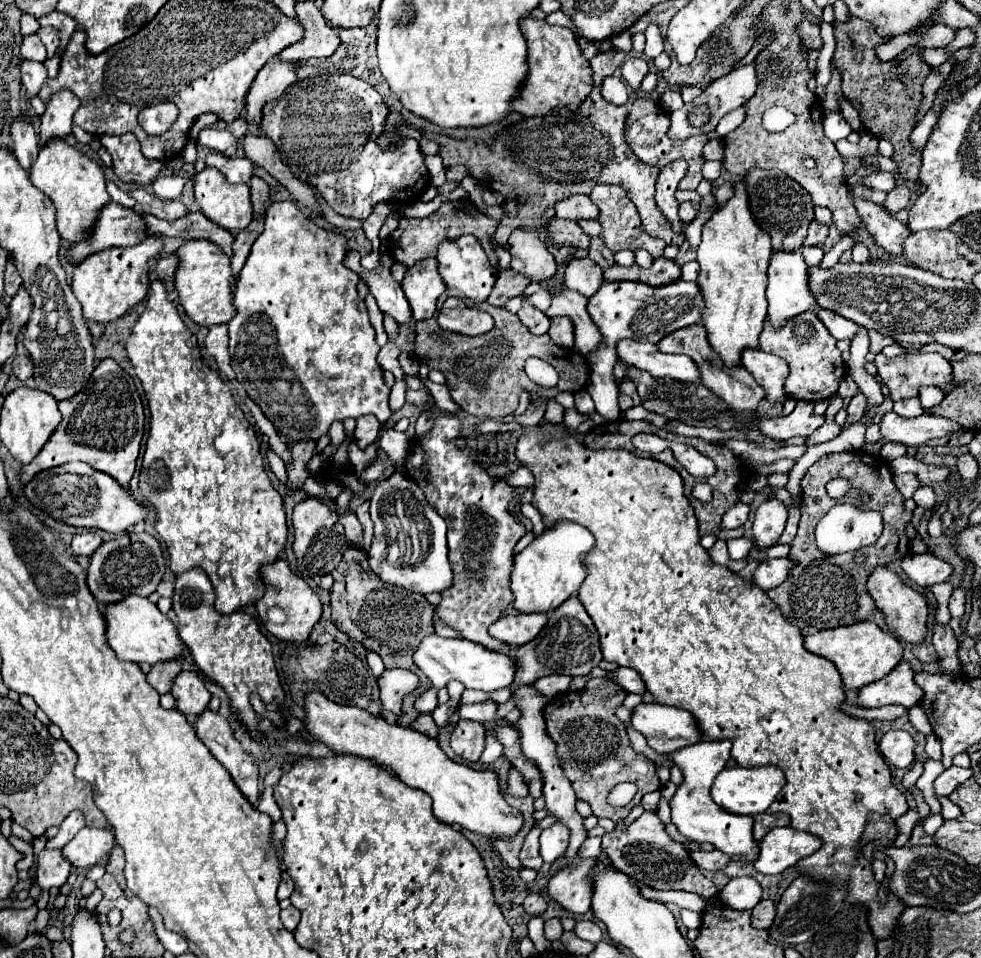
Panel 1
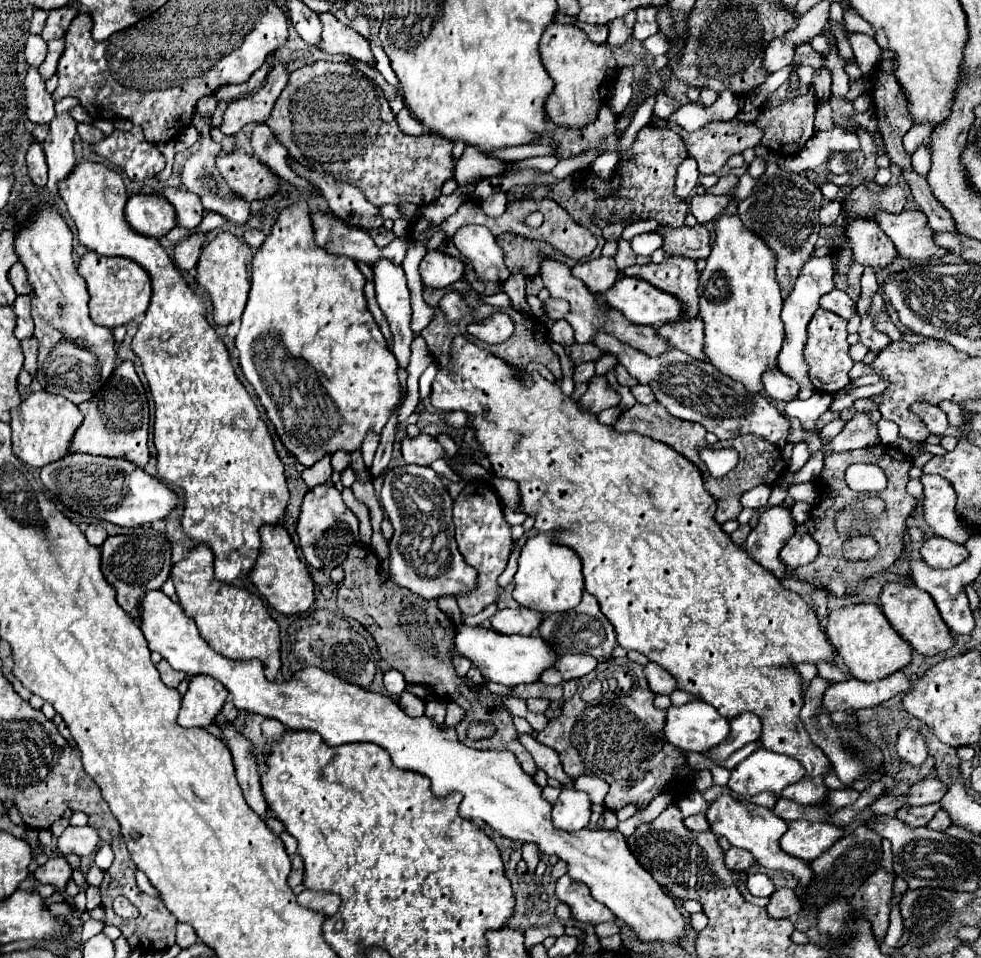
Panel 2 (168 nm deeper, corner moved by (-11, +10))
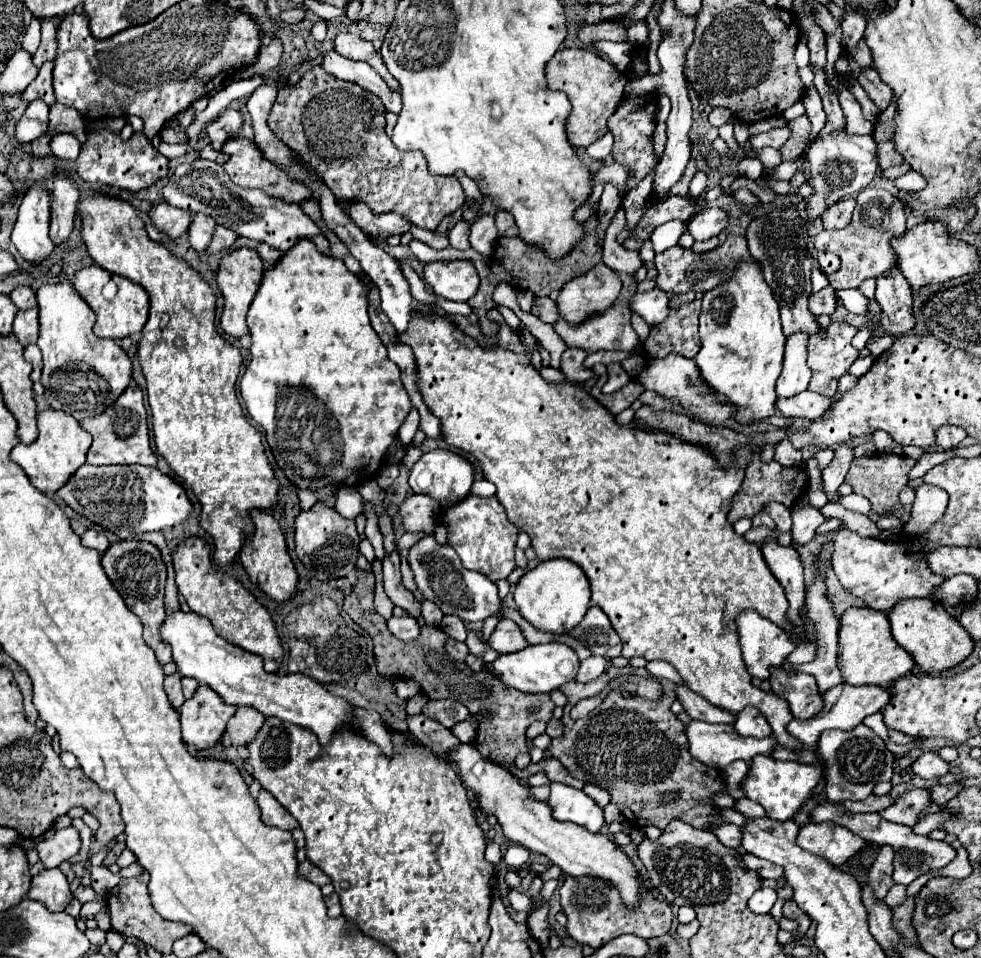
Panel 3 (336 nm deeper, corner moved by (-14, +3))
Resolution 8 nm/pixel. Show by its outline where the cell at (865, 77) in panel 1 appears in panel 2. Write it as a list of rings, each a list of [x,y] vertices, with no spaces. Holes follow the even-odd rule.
[[[885,59],[877,65],[875,73],[877,85],[873,89],[875,117],[879,131],[885,141],[887,155],[891,163],[899,167],[911,167],[911,157],[903,151],[903,135],[911,127],[911,115],[907,111],[907,99],[903,97],[901,85],[893,75],[893,61]]]

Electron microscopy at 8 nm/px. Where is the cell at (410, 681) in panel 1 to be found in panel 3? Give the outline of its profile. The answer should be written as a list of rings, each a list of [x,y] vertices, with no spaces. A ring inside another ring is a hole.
[[[424,714],[418,716],[406,716],[406,724],[412,736],[416,736],[416,740],[424,746],[430,746],[434,752],[438,754],[446,754],[452,748],[458,746],[458,738],[452,736],[452,732],[448,728],[442,728],[442,724],[438,724],[436,720],[430,720]]]

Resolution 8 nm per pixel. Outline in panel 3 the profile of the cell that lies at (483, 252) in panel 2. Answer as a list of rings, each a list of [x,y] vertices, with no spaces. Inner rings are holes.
[[[460,220],[460,222],[448,232],[450,246],[456,248],[456,250],[468,250],[468,248],[470,248],[468,236],[470,236],[470,226],[468,226],[464,220]]]

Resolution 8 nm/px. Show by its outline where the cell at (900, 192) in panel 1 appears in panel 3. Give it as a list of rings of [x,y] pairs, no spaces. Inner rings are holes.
[[[864,188],[856,198],[856,208],[850,224],[842,230],[822,230],[814,236],[816,250],[830,250],[840,258],[840,268],[828,274],[828,282],[836,290],[858,288],[866,278],[882,276],[892,266],[896,266],[894,250],[890,248],[892,236],[902,236],[906,232],[906,210],[904,202],[882,188]]]

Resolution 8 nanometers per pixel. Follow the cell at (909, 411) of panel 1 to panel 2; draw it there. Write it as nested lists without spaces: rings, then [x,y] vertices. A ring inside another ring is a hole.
[[[915,403],[911,409],[913,409],[913,413],[917,413],[923,419],[923,423],[927,425],[931,435],[943,435],[945,429],[949,427],[947,415],[939,407],[925,405],[925,403]]]

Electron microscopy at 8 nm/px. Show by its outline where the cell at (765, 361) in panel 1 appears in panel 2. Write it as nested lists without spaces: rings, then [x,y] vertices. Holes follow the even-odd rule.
[[[771,369],[763,375],[763,385],[765,385],[765,393],[775,399],[775,401],[783,401],[789,403],[799,395],[799,385],[797,381],[793,381],[791,377],[783,375],[779,369]]]

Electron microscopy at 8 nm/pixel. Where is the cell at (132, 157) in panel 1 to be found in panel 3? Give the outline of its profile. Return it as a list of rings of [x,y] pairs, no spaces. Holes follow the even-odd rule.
[[[102,130],[102,132],[88,132],[88,140],[82,146],[82,152],[76,160],[76,170],[84,180],[138,192],[156,184],[160,178],[168,174],[168,158],[164,158],[158,150],[154,150],[150,140],[146,140],[142,132],[134,132],[130,140],[124,142],[120,140],[118,134]]]

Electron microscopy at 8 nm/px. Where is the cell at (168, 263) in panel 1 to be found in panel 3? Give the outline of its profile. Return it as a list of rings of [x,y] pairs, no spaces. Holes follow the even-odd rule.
[[[216,226],[214,230],[214,236],[206,248],[206,254],[212,254],[212,252],[220,252],[224,248],[230,248],[234,244],[234,240],[238,238],[236,232],[230,232],[228,228],[222,228],[222,226]]]

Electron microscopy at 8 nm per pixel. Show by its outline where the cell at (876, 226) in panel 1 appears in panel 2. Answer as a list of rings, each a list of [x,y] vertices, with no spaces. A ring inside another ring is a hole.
[[[903,211],[901,215],[879,213],[877,221],[897,253],[905,259],[941,259],[947,255],[943,247],[935,245],[923,211]]]

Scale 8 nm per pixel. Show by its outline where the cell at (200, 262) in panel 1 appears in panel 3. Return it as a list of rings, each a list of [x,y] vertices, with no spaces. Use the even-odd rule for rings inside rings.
[[[238,248],[238,250],[232,250],[228,252],[222,260],[220,260],[220,266],[218,266],[218,272],[216,272],[216,284],[218,284],[218,290],[222,292],[222,298],[224,298],[224,312],[222,312],[222,318],[220,318],[220,328],[228,334],[228,336],[234,336],[234,338],[240,338],[244,334],[248,334],[248,328],[246,328],[246,312],[250,308],[250,302],[260,286],[260,280],[262,280],[262,274],[264,274],[264,264],[258,256],[256,250],[252,248]]]

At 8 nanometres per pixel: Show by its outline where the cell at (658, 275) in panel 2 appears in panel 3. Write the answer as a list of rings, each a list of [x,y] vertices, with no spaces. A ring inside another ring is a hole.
[[[700,300],[684,302],[678,308],[670,308],[668,318],[650,328],[650,336],[644,342],[646,358],[662,358],[664,354],[682,354],[686,358],[694,358],[700,350],[698,336],[698,314]]]

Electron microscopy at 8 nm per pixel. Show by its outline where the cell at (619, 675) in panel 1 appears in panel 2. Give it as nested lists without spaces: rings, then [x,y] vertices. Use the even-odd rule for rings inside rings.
[[[649,663],[645,667],[645,675],[647,675],[647,681],[649,681],[649,687],[653,693],[659,693],[659,695],[671,695],[673,691],[679,689],[675,677],[671,677],[671,673],[667,673],[663,667],[659,667],[657,663]]]

